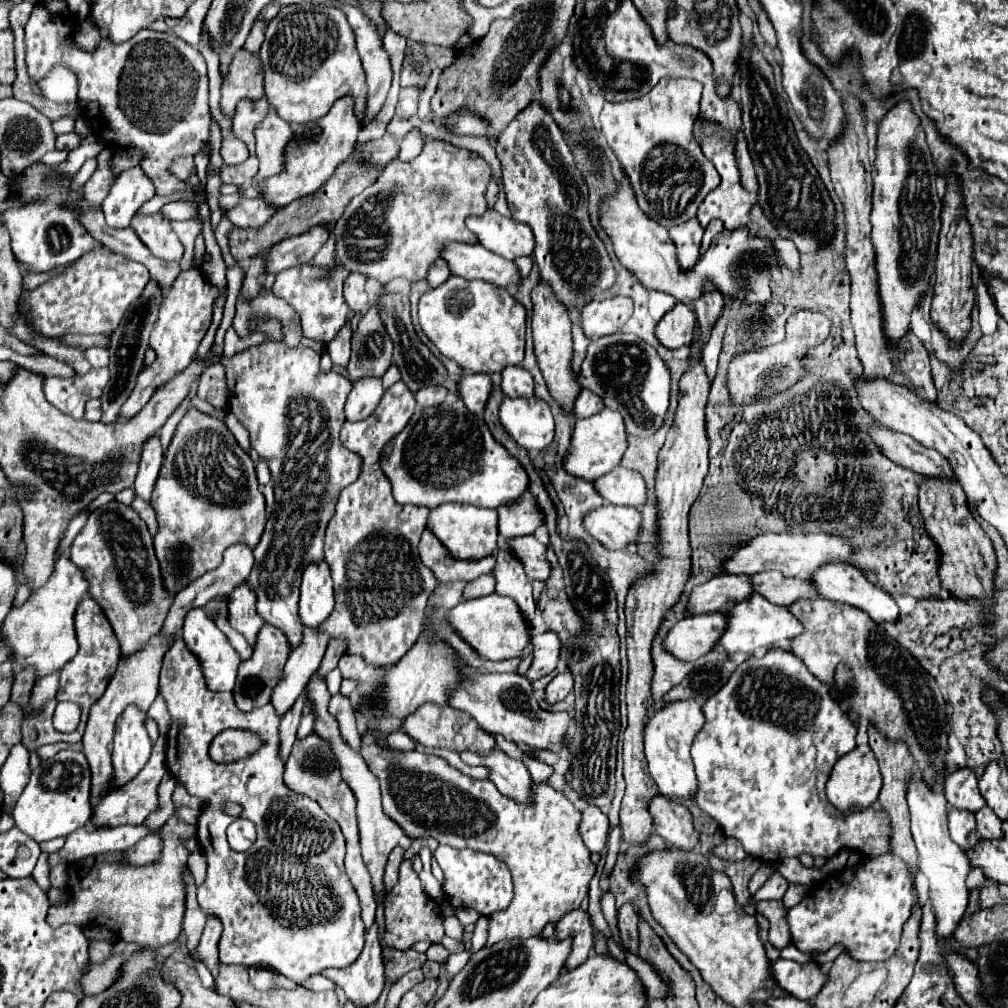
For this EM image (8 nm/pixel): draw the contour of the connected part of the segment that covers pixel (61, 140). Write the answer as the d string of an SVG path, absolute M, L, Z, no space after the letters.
M72 132L72 134L64 134L56 138L56 150L74 150L80 144L80 138Z

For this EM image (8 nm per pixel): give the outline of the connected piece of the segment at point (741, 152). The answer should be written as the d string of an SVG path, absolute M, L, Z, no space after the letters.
M738 132L738 136L736 136L736 162L738 162L740 174L742 174L742 186L744 186L748 192L756 192L756 190L758 190L756 172L754 172L752 158L750 158L750 154L748 154L748 148L746 148L746 142L744 142L742 132Z

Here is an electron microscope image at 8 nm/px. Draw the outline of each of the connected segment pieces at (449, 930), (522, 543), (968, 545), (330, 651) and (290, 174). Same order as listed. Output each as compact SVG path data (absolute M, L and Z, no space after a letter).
M452 914L452 916L440 916L442 918L442 924L444 924L444 932L446 936L454 938L454 940L460 940L462 938L462 924L458 922L458 918Z
M520 536L506 540L510 552L516 556L516 560L522 562L524 572L530 580L544 582L550 574L550 564L546 560L546 546L540 544L534 536Z
M924 482L920 488L920 514L924 518L926 534L940 554L938 576L942 586L952 594L960 594L960 598L980 598L980 594L988 598L988 594L992 594L996 554L990 538L968 510L962 486L936 486L936 482Z
M332 638L330 642L328 642L328 648L326 648L326 654L324 654L324 660L322 660L322 664L320 664L320 674L328 674L330 670L334 670L336 666L338 666L338 660L340 660L340 656L346 652L346 648L348 648L348 642L344 642L342 638Z
M350 96L340 98L338 102L334 102L334 106L330 108L330 112L326 116L322 116L320 120L314 122L314 128L310 128L310 124L296 126L294 136L284 150L282 172L274 174L272 178L264 178L258 184L266 204L272 204L274 208L284 208L292 200L310 196L326 184L326 180L334 174L336 166L350 156L350 152L354 150L354 144L356 144L360 124L356 124L352 104L354 102Z

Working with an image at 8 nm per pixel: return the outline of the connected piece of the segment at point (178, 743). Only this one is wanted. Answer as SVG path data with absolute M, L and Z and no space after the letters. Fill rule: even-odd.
M176 638L172 648L166 652L160 670L160 696L166 702L172 726L168 730L166 746L166 766L170 774L182 784L192 796L198 796L206 806L198 820L198 840L208 858L208 876L202 886L198 886L198 904L204 914L216 916L222 922L222 936L218 942L222 964L242 964L242 966L268 966L284 974L294 982L306 980L310 974L318 974L324 968L344 968L356 962L356 956L364 944L364 924L360 918L360 904L356 890L344 874L344 850L346 842L342 830L326 828L330 824L328 814L318 806L318 802L308 796L300 796L288 790L282 782L284 762L278 756L278 726L276 710L272 704L252 712L240 712L234 704L230 692L208 692L204 686L204 676L194 654L186 648L182 638ZM226 728L250 730L262 738L256 754L232 764L218 764L208 756L208 746L216 734ZM226 800L240 802L244 806L242 818L256 826L256 842L244 854L234 852L224 838L226 828L232 824L232 816L226 816L222 804Z

